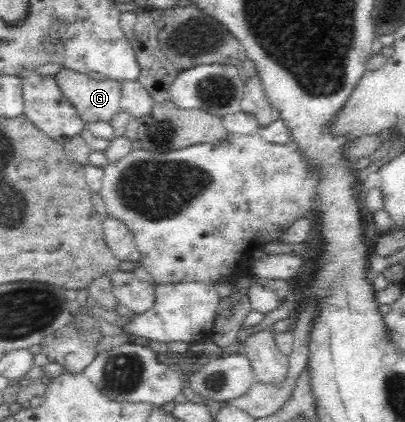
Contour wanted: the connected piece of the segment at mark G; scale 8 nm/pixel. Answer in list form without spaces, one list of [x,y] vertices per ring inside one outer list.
[[[66,68],[55,75],[60,89],[76,105],[78,113],[87,123],[110,121],[121,112],[122,81]]]

